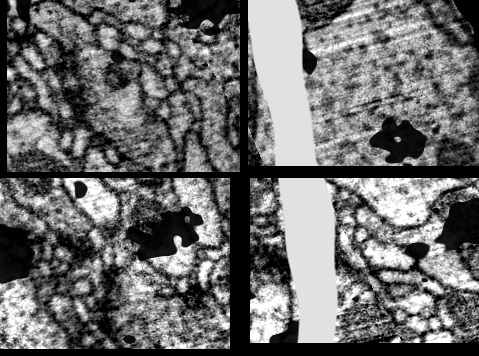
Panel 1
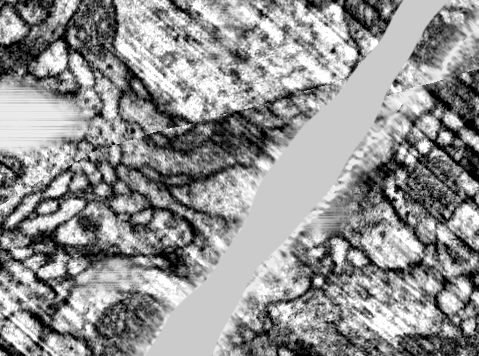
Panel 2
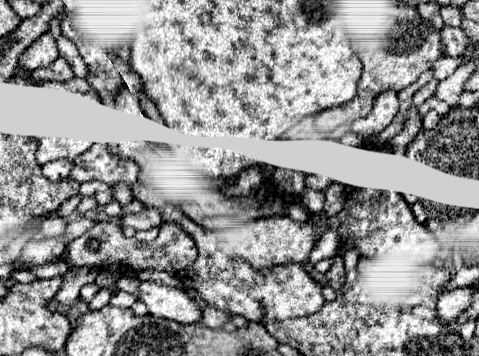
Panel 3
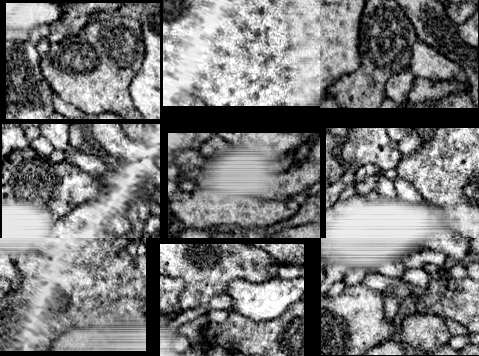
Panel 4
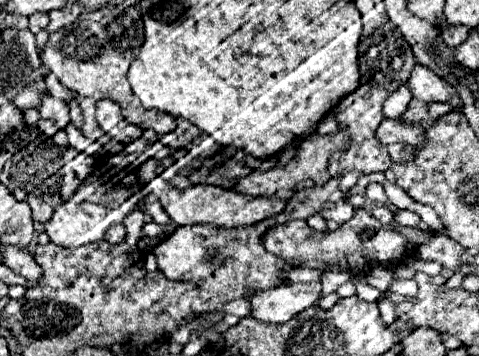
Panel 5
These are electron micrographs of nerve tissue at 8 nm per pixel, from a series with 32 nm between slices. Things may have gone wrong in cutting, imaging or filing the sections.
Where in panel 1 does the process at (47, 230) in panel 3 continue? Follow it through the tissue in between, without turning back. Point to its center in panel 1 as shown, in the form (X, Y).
(108, 36)

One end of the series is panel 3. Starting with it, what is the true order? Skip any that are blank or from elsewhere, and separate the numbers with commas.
3, 2, 5, 4, 1

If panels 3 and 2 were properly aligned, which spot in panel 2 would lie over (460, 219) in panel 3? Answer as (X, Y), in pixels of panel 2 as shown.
(439, 216)

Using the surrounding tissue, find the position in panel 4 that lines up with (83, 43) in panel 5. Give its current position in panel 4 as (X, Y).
(84, 57)

